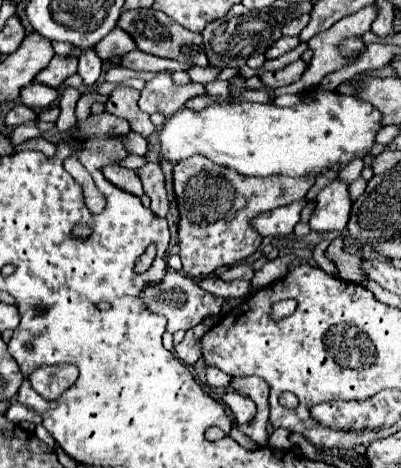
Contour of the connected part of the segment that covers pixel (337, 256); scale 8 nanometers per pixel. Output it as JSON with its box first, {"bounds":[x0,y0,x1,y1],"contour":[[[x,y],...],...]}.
{"bounds":[324,237,368,282],"contour":[[[338,237],[328,246],[328,250],[324,252],[324,256],[338,268],[338,276],[342,280],[350,280],[350,282],[364,282],[368,280],[362,264],[364,264],[364,258],[360,254],[352,254],[352,252],[346,252],[343,248],[342,237]]]}

